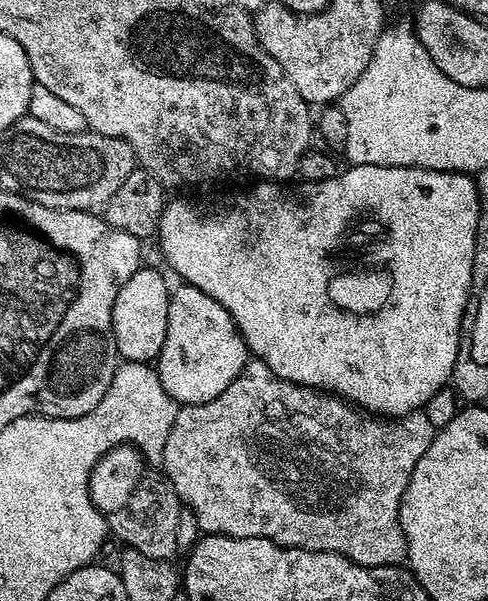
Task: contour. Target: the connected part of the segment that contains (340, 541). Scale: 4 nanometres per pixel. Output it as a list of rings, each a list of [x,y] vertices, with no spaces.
[[[252,358],[245,365],[245,369],[241,369],[241,373],[237,377],[237,381],[233,381],[233,385],[229,385],[229,389],[225,389],[225,393],[221,393],[221,397],[213,397],[213,401],[205,401],[201,405],[183,405],[180,406],[177,417],[173,421],[173,429],[169,429],[169,437],[165,441],[165,453],[163,454],[163,462],[161,464],[162,474],[173,485],[173,489],[179,495],[179,501],[184,508],[195,518],[195,523],[200,527],[200,532],[209,535],[228,535],[229,537],[261,537],[273,541],[282,547],[296,547],[297,549],[305,549],[306,551],[332,551],[338,555],[344,555],[347,559],[353,560],[357,565],[365,565],[366,567],[398,567],[407,558],[407,542],[405,541],[405,533],[399,524],[399,506],[401,505],[401,497],[405,493],[405,485],[409,485],[409,477],[413,477],[413,468],[416,467],[417,461],[421,461],[421,457],[425,453],[425,449],[429,449],[429,445],[435,440],[436,424],[431,424],[431,419],[422,410],[410,411],[407,415],[398,416],[397,421],[392,421],[387,417],[376,417],[370,413],[364,414],[360,408],[354,403],[348,403],[347,400],[339,398],[338,395],[332,395],[325,391],[317,391],[314,387],[298,387],[296,383],[285,381],[281,377],[277,377],[277,373],[273,373],[273,369],[269,369],[269,365],[262,363],[260,359]]]

